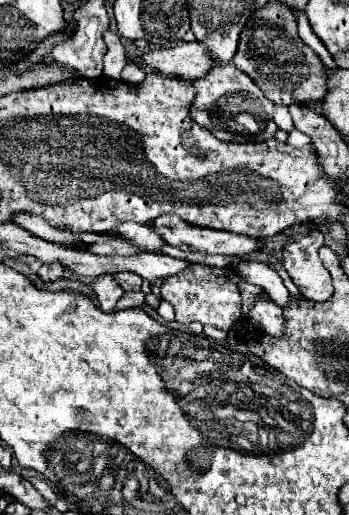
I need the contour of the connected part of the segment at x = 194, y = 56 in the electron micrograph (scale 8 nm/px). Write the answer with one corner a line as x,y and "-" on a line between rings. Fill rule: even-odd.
199,41
183,43
173,49
149,51
143,55
143,63
147,65
147,71
151,69
155,73
183,77
187,81
201,79
213,67
221,65
221,63
215,63
215,59
207,55
207,49

